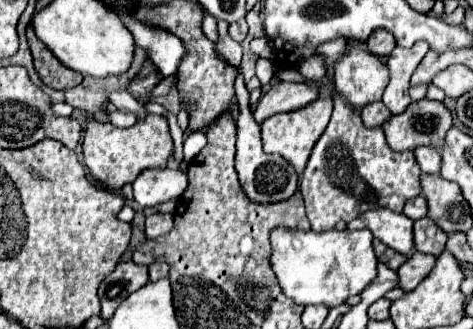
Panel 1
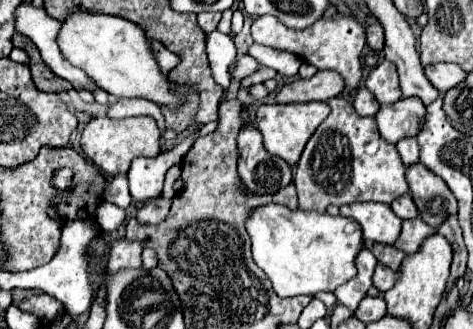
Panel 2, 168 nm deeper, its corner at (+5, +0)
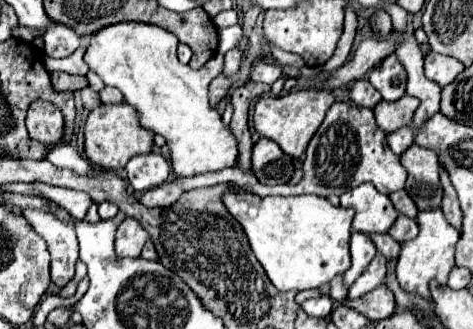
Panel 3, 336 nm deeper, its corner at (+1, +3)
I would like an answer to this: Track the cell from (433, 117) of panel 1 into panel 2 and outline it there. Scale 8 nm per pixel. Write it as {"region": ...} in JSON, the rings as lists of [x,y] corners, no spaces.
{"region":[[[401,98],[399,102],[381,106],[375,116],[383,140],[397,144],[403,138],[417,136],[425,120],[425,106],[421,98]]]}

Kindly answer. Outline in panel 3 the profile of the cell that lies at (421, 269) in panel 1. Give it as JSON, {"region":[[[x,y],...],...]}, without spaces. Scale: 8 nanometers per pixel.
{"region":[[[377,253],[373,261],[367,265],[367,269],[357,277],[357,281],[348,288],[349,299],[357,299],[375,287],[379,287],[385,281],[385,257]]]}

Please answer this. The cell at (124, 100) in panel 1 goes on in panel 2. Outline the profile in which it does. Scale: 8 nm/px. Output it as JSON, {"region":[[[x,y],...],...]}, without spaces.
{"region":[[[21,4],[15,14],[15,26],[17,26],[17,32],[29,36],[35,42],[35,46],[41,52],[43,62],[47,62],[47,66],[57,76],[69,80],[75,90],[81,90],[81,88],[87,88],[91,92],[99,90],[99,86],[81,68],[75,68],[61,58],[61,52],[59,52],[59,46],[55,40],[57,30],[59,30],[59,20],[51,18],[41,8]]]}

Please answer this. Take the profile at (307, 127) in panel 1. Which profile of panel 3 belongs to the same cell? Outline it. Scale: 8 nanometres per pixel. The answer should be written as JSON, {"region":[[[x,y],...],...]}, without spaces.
{"region":[[[323,89],[293,91],[293,93],[283,95],[283,97],[265,97],[265,99],[259,99],[255,103],[255,113],[253,113],[255,131],[261,137],[267,137],[267,139],[275,141],[293,159],[299,159],[305,153],[309,139],[319,129],[319,123],[323,121],[327,109],[333,103],[335,103],[333,91],[323,91]]]}

